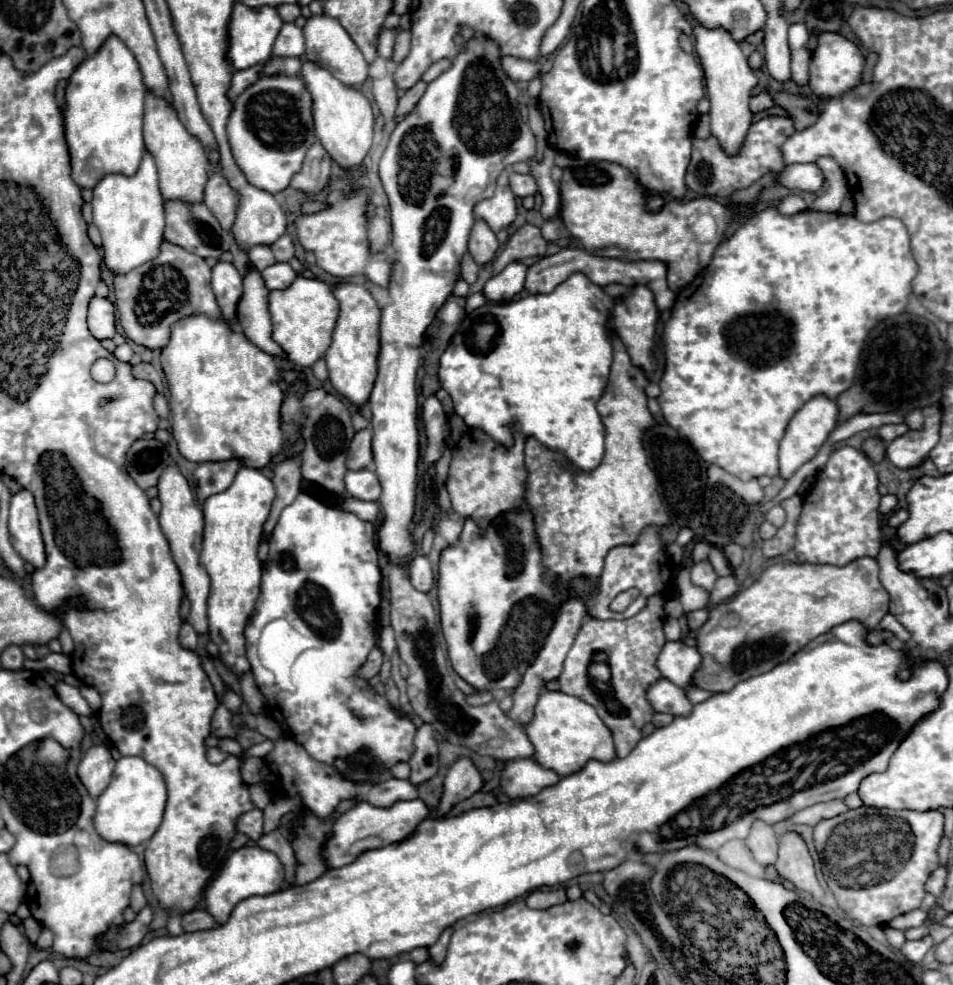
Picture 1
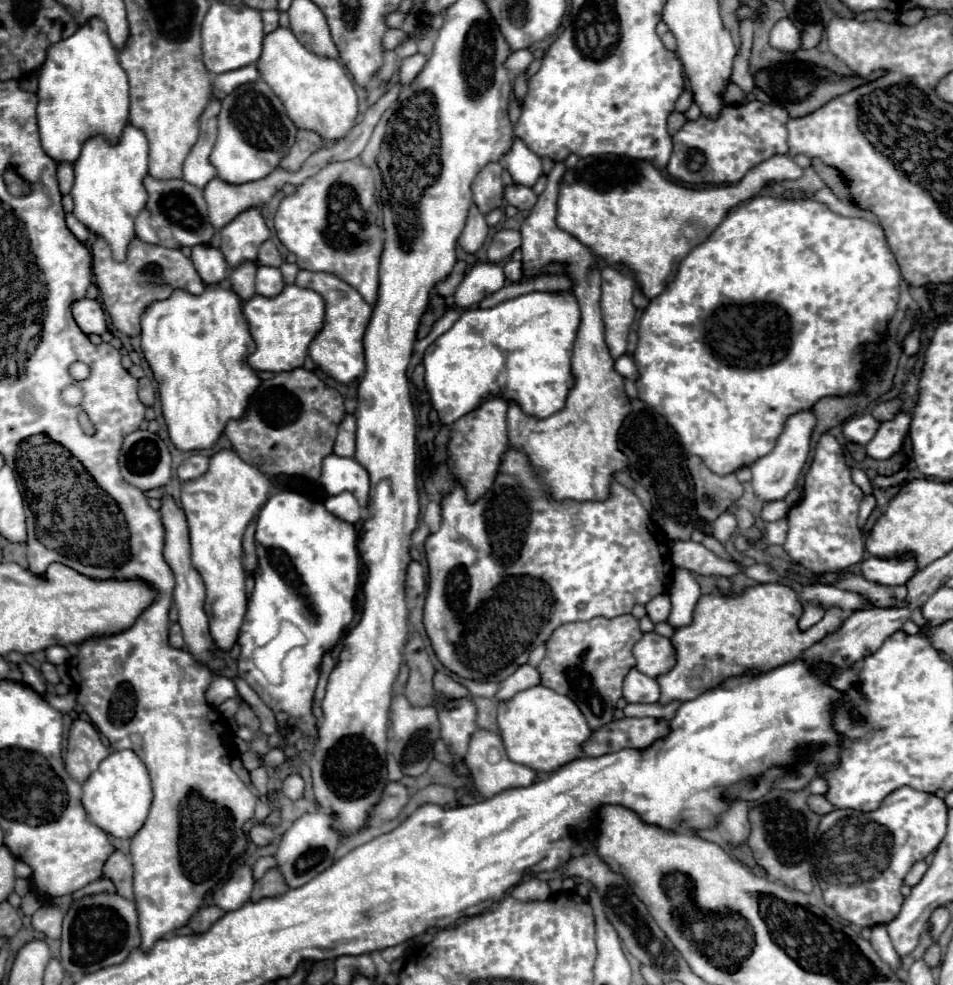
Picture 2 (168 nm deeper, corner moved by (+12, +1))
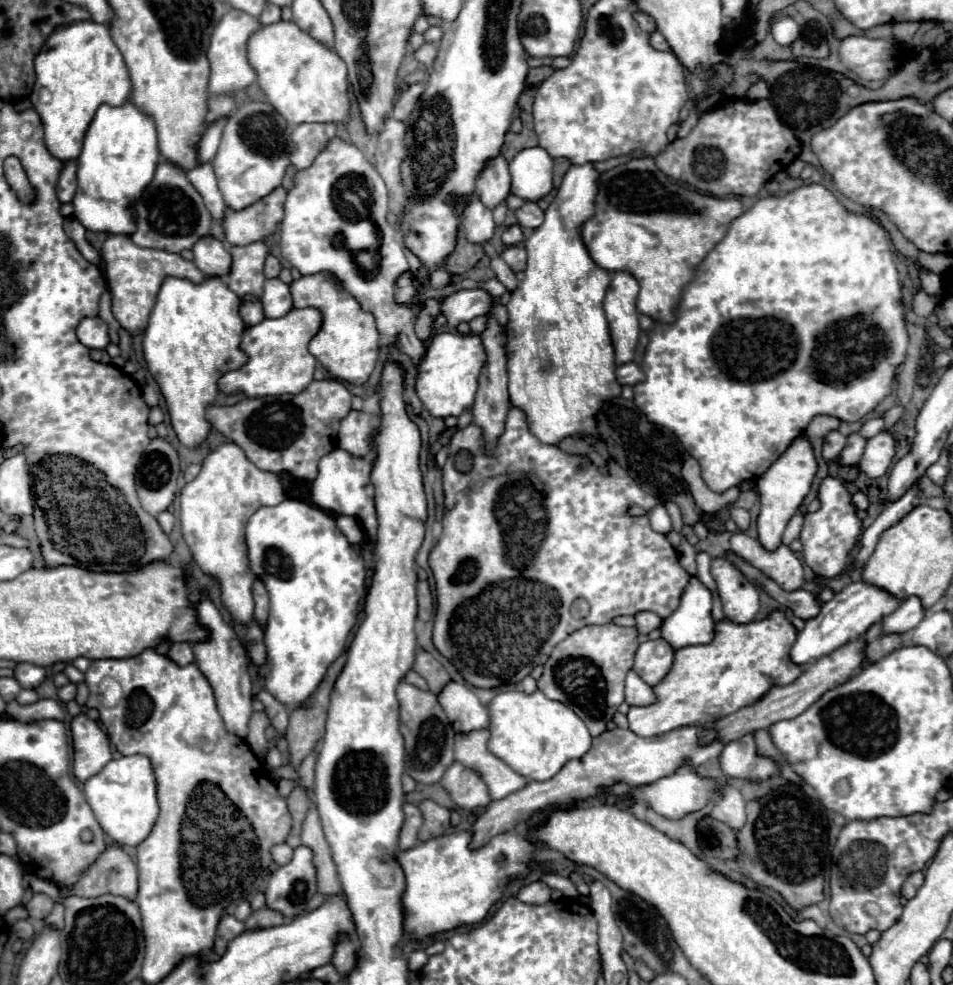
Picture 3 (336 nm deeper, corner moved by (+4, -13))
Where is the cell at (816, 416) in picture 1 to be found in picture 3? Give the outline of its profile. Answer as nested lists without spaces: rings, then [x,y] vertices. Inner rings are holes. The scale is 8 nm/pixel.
[[[799,436],[789,446],[789,450],[785,450],[785,454],[781,454],[781,458],[773,462],[773,466],[761,478],[757,478],[757,488],[761,496],[761,512],[757,516],[757,540],[765,550],[777,550],[781,546],[783,530],[791,520],[791,516],[797,514],[799,504],[807,496],[815,472],[817,472],[817,462],[811,444],[805,436],[803,438]]]

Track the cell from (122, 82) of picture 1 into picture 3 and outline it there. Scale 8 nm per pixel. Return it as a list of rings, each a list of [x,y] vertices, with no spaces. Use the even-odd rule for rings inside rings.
[[[83,20],[71,22],[69,26],[57,26],[43,46],[45,48],[39,50],[33,60],[37,80],[29,98],[45,128],[47,150],[55,158],[67,162],[81,154],[81,138],[93,120],[97,106],[125,104],[131,96],[131,80],[123,56],[105,24]]]

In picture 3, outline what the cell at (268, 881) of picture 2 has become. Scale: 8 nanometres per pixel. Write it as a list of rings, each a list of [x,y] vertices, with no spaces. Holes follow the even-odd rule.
[[[261,908],[259,912],[253,912],[247,920],[245,920],[245,930],[259,930],[259,928],[273,928],[273,926],[281,926],[285,922],[285,918],[279,912],[273,912],[269,908]]]

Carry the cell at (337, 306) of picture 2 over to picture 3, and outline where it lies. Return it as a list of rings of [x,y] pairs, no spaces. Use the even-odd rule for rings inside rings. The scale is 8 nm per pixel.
[[[317,272],[311,276],[301,276],[289,284],[289,292],[295,306],[311,306],[323,314],[319,332],[309,342],[309,352],[339,380],[351,384],[363,384],[375,368],[379,358],[379,332],[375,328],[375,318],[365,312],[361,304],[341,286],[341,282],[327,272]]]

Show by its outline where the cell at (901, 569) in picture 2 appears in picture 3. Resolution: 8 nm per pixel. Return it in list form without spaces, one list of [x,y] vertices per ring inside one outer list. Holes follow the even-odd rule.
[[[849,582],[841,592],[837,592],[829,602],[823,604],[817,618],[811,618],[805,622],[805,628],[797,634],[797,640],[791,648],[791,662],[797,666],[807,666],[807,664],[819,660],[821,656],[827,656],[827,654],[835,652],[837,648],[853,642],[853,640],[859,640],[871,624],[875,624],[883,616],[891,614],[899,604],[901,604],[901,600],[893,598],[891,594],[887,594],[885,590],[881,590],[877,586],[871,586],[865,582]]]

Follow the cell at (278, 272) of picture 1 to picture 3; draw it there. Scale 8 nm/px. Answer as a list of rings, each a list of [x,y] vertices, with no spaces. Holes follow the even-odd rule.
[[[279,278],[267,280],[265,288],[263,288],[261,304],[263,304],[265,318],[281,318],[281,316],[285,316],[293,308],[289,286],[285,282],[281,282]]]

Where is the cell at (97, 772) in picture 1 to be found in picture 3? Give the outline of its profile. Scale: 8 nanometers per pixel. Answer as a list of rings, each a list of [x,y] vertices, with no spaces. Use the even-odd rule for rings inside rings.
[[[79,714],[71,720],[73,736],[73,774],[79,782],[85,782],[93,774],[101,772],[103,766],[111,760],[111,748],[107,734],[89,720],[85,714]]]

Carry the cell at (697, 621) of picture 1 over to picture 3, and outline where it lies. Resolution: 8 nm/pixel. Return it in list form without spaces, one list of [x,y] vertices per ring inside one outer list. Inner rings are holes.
[[[643,610],[643,612],[637,612],[635,614],[635,628],[641,632],[641,634],[649,634],[651,630],[655,630],[655,628],[659,628],[661,626],[661,618],[655,614],[655,612],[647,612],[647,610]]]

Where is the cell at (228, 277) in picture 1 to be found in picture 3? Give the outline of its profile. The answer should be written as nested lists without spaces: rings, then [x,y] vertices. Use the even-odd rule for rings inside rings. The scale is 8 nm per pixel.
[[[213,236],[201,238],[197,246],[193,246],[193,262],[205,276],[225,276],[231,268],[231,254],[225,244]]]

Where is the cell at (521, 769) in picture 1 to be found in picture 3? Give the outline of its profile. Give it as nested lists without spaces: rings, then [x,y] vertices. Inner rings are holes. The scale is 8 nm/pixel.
[[[471,730],[469,734],[455,734],[455,760],[475,770],[489,786],[489,796],[501,800],[527,784],[527,778],[517,774],[501,758],[487,750],[489,730]]]

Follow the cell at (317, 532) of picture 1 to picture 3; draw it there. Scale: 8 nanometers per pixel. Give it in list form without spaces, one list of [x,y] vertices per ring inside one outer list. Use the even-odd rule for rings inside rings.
[[[283,500],[281,504],[277,506],[263,506],[259,508],[247,522],[247,528],[245,528],[245,540],[247,540],[247,550],[249,550],[249,568],[251,572],[265,584],[267,592],[269,592],[269,622],[267,622],[267,628],[265,628],[265,646],[267,646],[267,664],[259,668],[261,676],[265,678],[265,688],[279,700],[283,702],[285,706],[289,708],[299,708],[301,704],[307,702],[309,694],[319,686],[319,682],[323,680],[327,668],[343,654],[345,650],[345,642],[347,642],[347,636],[351,632],[351,628],[355,626],[355,620],[357,620],[357,612],[359,612],[359,602],[361,598],[365,596],[365,564],[363,564],[363,558],[361,554],[357,552],[355,546],[349,544],[349,540],[343,536],[343,532],[335,526],[335,518],[331,514],[327,514],[325,510],[317,508],[317,506],[311,506],[307,502],[301,502],[301,500]]]

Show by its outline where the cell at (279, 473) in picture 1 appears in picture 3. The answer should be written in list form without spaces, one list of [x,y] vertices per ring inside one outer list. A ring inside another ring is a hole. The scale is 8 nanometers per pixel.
[[[257,578],[255,584],[253,584],[253,598],[255,598],[253,618],[259,622],[261,630],[265,630],[265,626],[267,626],[267,614],[269,614],[269,596],[267,596],[267,590],[265,590],[265,586],[261,584],[259,578]]]

